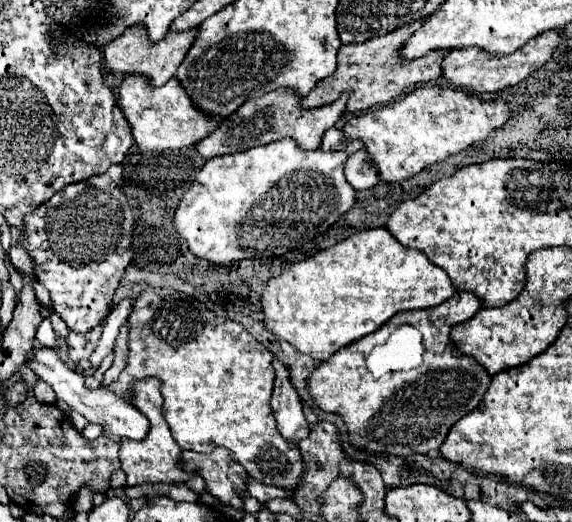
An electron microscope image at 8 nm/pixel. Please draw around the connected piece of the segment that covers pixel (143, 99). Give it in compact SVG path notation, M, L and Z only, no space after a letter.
M131 74L123 80L119 94L121 94L119 106L125 110L125 118L133 128L133 140L141 152L193 146L221 122L219 116L211 114L207 116L205 112L201 112L195 106L195 102L187 96L181 82L175 78L171 78L165 86L151 86L147 76Z

